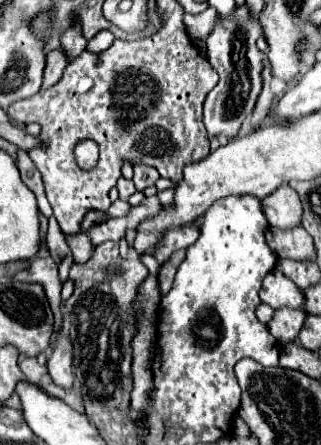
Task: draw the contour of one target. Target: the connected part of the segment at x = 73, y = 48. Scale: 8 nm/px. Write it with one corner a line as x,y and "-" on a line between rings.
71,24
71,28
67,28
67,32
63,32
61,46
63,46
63,50
67,52
69,58
79,56
79,52
85,50
85,44
87,44
87,40
79,32
79,24

